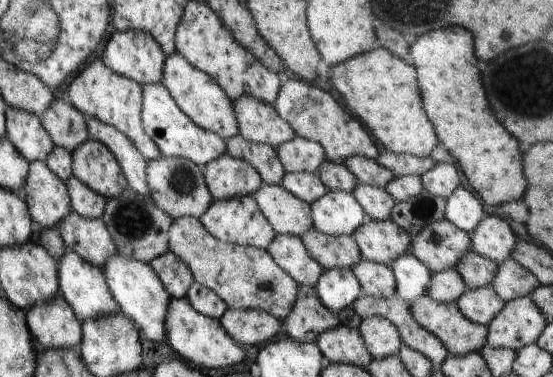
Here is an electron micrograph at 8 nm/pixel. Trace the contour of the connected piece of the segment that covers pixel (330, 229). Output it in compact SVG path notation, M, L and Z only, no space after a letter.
M328 190L312 208L312 223L318 231L328 235L351 235L369 217L350 192Z

